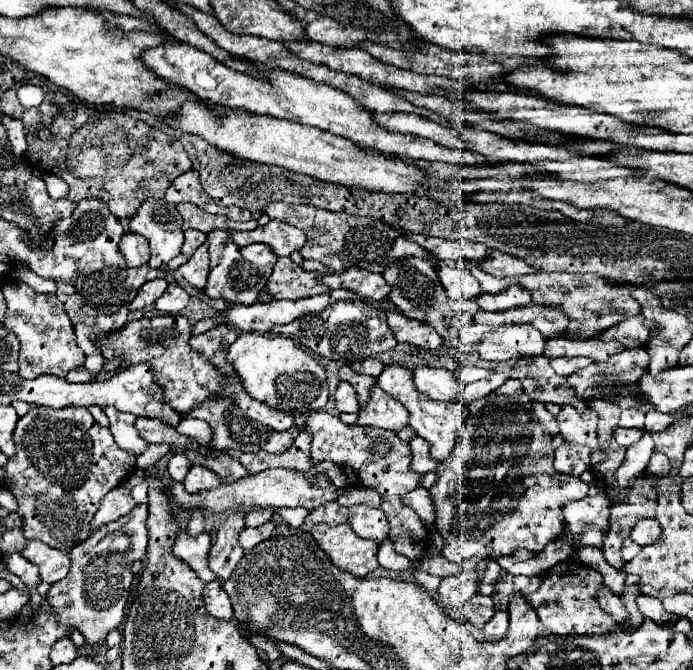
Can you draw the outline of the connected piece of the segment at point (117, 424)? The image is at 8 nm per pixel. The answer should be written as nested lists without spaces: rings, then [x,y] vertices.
[[[104,407],[104,413],[110,419],[110,431],[112,431],[118,447],[140,457],[148,449],[148,443],[140,437],[140,433],[134,425],[136,417],[132,413],[122,413],[114,407]]]

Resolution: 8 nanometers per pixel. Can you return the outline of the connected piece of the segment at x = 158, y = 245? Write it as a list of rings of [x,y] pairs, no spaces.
[[[146,199],[138,207],[138,213],[128,223],[132,233],[148,239],[152,257],[150,267],[162,269],[180,253],[184,243],[182,217],[178,217],[176,205],[164,199]]]

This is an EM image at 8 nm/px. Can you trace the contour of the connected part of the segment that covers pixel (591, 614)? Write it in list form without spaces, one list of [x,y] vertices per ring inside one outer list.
[[[564,563],[552,567],[542,577],[542,583],[536,593],[528,595],[528,603],[538,613],[542,625],[550,629],[556,635],[600,635],[600,633],[618,633],[618,631],[632,631],[638,629],[644,621],[642,613],[638,613],[638,587],[636,585],[624,585],[624,591],[618,595],[620,601],[626,605],[626,611],[630,613],[630,621],[626,625],[614,625],[614,617],[606,615],[602,607],[598,607],[598,597],[594,599],[594,593],[602,589],[602,577],[600,573],[592,571],[591,567],[582,565],[569,566],[564,571]]]

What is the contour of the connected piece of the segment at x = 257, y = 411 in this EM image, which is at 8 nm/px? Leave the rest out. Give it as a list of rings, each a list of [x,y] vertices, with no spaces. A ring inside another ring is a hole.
[[[156,315],[156,317],[142,317],[136,321],[128,321],[122,329],[114,331],[114,333],[106,333],[106,337],[94,337],[94,343],[98,347],[102,347],[102,357],[106,359],[120,359],[120,367],[116,373],[120,373],[122,369],[130,367],[130,365],[138,365],[138,363],[148,363],[152,367],[154,373],[154,381],[160,385],[160,389],[164,391],[164,401],[184,413],[190,411],[192,407],[200,405],[206,397],[220,393],[224,397],[234,397],[236,405],[244,411],[244,415],[248,415],[250,419],[268,425],[274,431],[286,431],[286,429],[294,429],[294,417],[286,415],[282,411],[276,411],[260,401],[254,401],[248,397],[248,393],[242,389],[242,383],[238,381],[238,377],[232,379],[232,383],[226,383],[222,373],[218,369],[214,369],[202,355],[198,355],[196,351],[192,351],[188,347],[188,339],[190,339],[190,323],[186,317],[174,317],[174,315]]]

